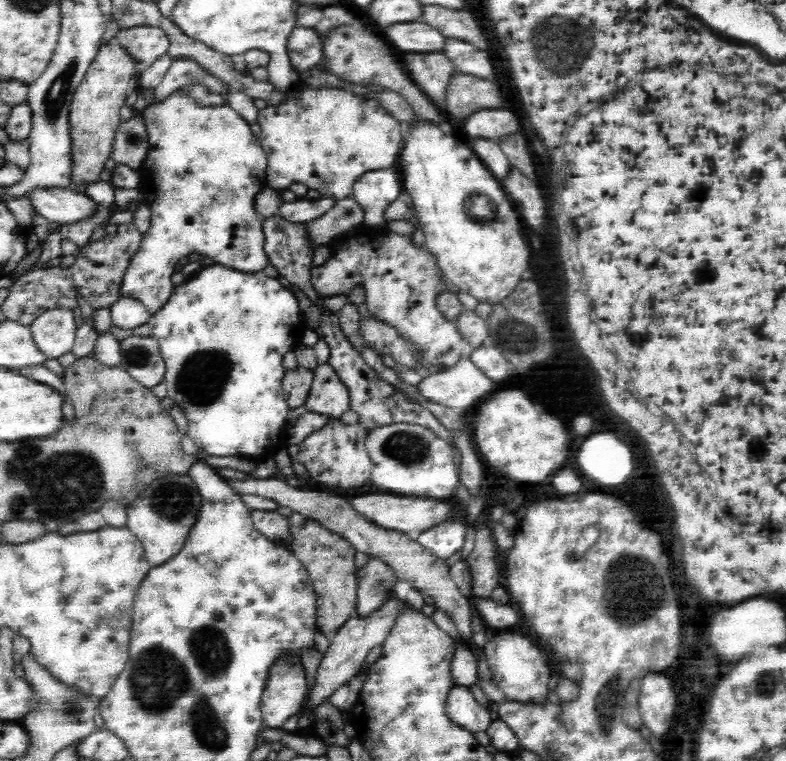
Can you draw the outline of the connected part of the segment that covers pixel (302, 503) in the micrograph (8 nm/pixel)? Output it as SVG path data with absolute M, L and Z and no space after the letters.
M248 478L248 480L230 479L229 486L241 498L245 495L254 495L270 500L275 500L278 507L290 508L305 518L312 519L325 527L328 531L343 536L358 552L369 554L396 573L397 579L409 582L417 591L424 591L428 597L434 599L436 608L444 611L456 623L459 640L471 638L474 633L470 623L474 610L469 605L469 600L460 592L457 584L452 580L449 566L444 559L434 556L418 541L414 541L404 532L388 531L379 525L362 517L352 508L352 504L340 496L336 496L330 489L304 491L289 486L284 478Z

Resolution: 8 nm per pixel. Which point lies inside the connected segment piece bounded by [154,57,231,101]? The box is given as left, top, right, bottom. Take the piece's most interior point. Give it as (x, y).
(181, 71)

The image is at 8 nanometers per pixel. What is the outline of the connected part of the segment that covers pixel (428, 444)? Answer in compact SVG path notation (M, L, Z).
M396 423L377 426L368 432L365 448L371 460L371 481L380 493L404 497L448 498L455 494L459 478L450 444L419 424Z

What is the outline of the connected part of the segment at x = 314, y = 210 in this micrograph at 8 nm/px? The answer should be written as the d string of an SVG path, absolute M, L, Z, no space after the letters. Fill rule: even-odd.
M325 194L315 201L300 198L295 202L282 202L279 215L288 222L306 223L320 220L334 205L334 199Z

